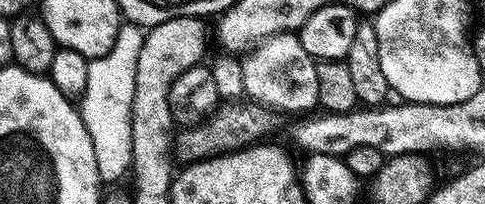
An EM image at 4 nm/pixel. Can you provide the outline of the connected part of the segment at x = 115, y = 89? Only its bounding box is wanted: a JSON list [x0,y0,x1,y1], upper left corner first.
[81,22,145,185]

